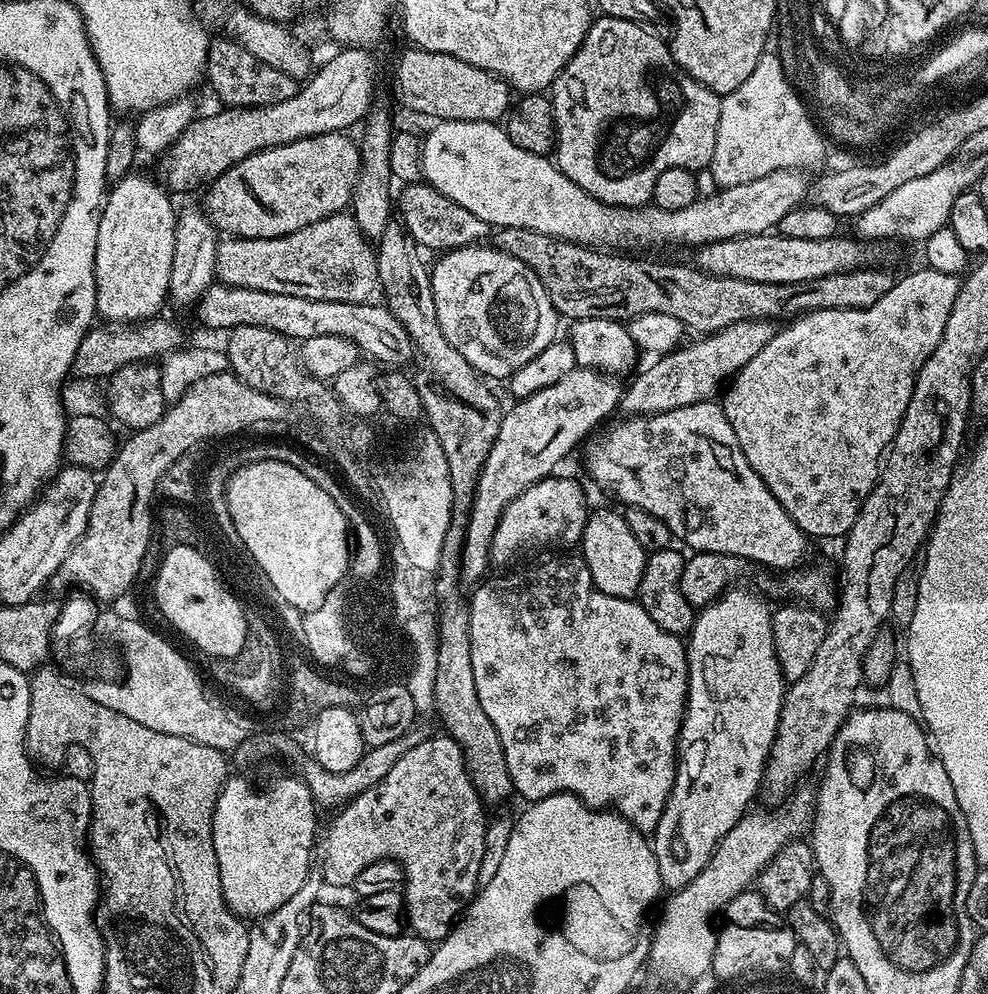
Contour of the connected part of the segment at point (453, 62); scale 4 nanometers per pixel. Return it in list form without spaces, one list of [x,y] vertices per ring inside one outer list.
[[[415,46],[407,49],[396,64],[396,73],[392,76],[392,88],[396,96],[412,112],[420,116],[433,116],[433,121],[441,120],[490,120],[499,121],[509,111],[510,89],[504,77],[496,76],[493,72],[482,70],[478,66],[470,66],[470,62],[462,62],[450,54],[428,52]]]

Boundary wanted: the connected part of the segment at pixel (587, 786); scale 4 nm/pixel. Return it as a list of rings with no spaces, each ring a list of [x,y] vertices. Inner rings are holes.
[[[552,554],[549,560],[544,560],[541,564],[532,564],[529,568],[520,568],[517,572],[508,572],[505,576],[489,575],[483,582],[475,585],[476,593],[473,594],[472,600],[467,601],[468,605],[468,629],[470,630],[470,667],[474,669],[474,687],[478,690],[478,702],[482,702],[482,710],[486,710],[486,718],[490,718],[494,730],[497,731],[498,738],[501,739],[502,750],[505,752],[506,766],[509,768],[509,776],[512,779],[512,786],[515,795],[525,796],[525,801],[531,802],[541,800],[547,796],[553,796],[559,792],[568,792],[572,796],[577,796],[583,804],[588,804],[597,810],[612,809],[625,816],[634,827],[645,834],[655,832],[658,826],[658,818],[664,809],[666,798],[674,784],[676,777],[676,736],[680,733],[680,723],[684,717],[684,699],[688,696],[688,653],[686,644],[681,637],[670,634],[646,614],[646,610],[635,599],[629,598],[623,600],[610,594],[602,594],[594,586],[594,578],[590,578],[590,570],[586,566],[583,555],[564,556],[568,554]]]

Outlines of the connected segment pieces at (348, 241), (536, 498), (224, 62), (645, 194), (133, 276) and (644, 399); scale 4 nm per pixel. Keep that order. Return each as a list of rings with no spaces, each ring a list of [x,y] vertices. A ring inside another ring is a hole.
[[[347,211],[335,212],[294,234],[269,240],[224,238],[216,245],[215,279],[222,284],[326,302],[363,304],[378,288],[376,253]]]
[[[561,474],[545,476],[532,484],[518,498],[514,498],[501,514],[492,539],[491,563],[508,564],[535,548],[564,550],[567,544],[579,545],[584,535],[584,523],[588,520],[590,505],[584,501],[584,492],[576,480],[567,480]]]
[[[226,36],[221,37],[215,37],[208,45],[205,77],[223,107],[256,108],[258,105],[284,101],[297,92],[299,83],[284,71],[276,70],[268,63],[254,58],[235,40]]]
[[[601,15],[593,19],[588,25],[588,33],[578,46],[578,50],[566,62],[566,66],[556,75],[556,81],[552,83],[550,89],[550,99],[552,102],[552,117],[556,127],[556,142],[554,145],[554,163],[560,172],[570,178],[586,194],[601,200],[604,204],[609,204],[615,208],[642,208],[652,199],[654,182],[658,182],[658,174],[662,170],[671,168],[691,168],[693,170],[704,170],[711,165],[714,154],[714,138],[718,138],[718,114],[720,113],[720,97],[706,86],[702,86],[690,74],[686,74],[674,62],[671,47],[664,44],[652,32],[647,32],[644,24],[635,24],[622,18]]]
[[[136,175],[123,176],[111,185],[98,222],[98,246],[94,254],[96,310],[99,319],[112,326],[153,319],[164,300],[169,299],[168,287],[174,262],[174,234],[178,212],[177,209],[172,209],[173,197],[163,187],[160,189],[148,176]]]
[[[743,320],[707,333],[697,339],[700,340],[697,344],[685,343],[675,352],[655,357],[651,361],[653,364],[642,369],[621,391],[619,411],[625,417],[653,416],[712,400],[715,392],[719,393],[725,382],[731,381],[736,373],[741,372],[746,362],[750,362],[750,358],[754,358],[762,346],[770,343],[777,331],[777,325],[771,320]]]

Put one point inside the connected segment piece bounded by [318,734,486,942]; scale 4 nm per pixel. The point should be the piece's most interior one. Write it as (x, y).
(427, 814)

